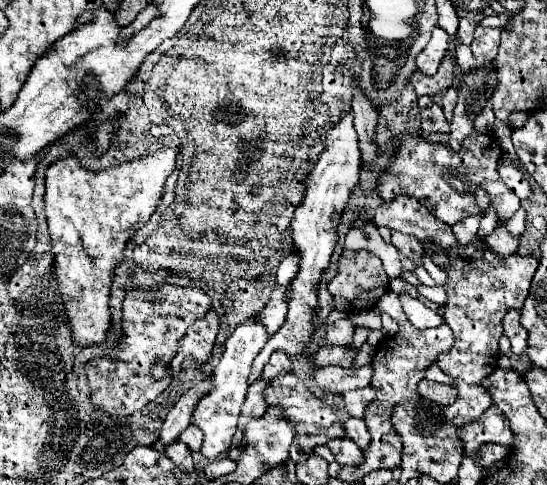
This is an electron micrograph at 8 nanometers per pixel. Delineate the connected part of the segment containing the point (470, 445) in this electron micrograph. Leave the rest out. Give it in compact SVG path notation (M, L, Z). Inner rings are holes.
M490 406L488 412L484 412L480 418L472 420L470 424L464 424L460 430L462 440L462 452L468 458L474 458L478 462L478 448L482 444L498 442L502 446L512 446L512 430L508 430L508 420L504 414L500 414L498 408Z

